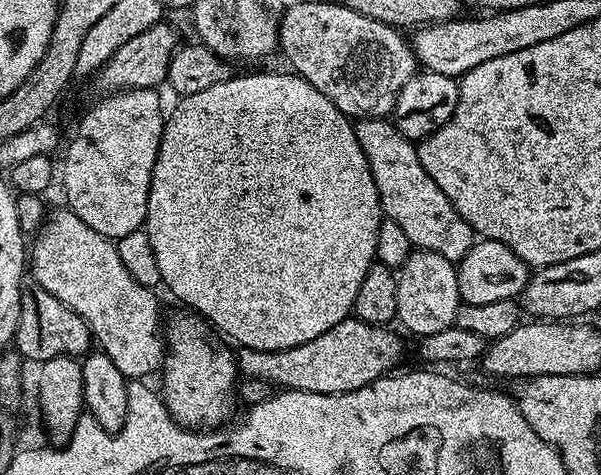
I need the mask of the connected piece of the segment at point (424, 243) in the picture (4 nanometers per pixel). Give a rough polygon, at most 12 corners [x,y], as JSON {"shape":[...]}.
{"shape":[[386,118],[355,121],[383,215],[455,264],[474,229]]}

